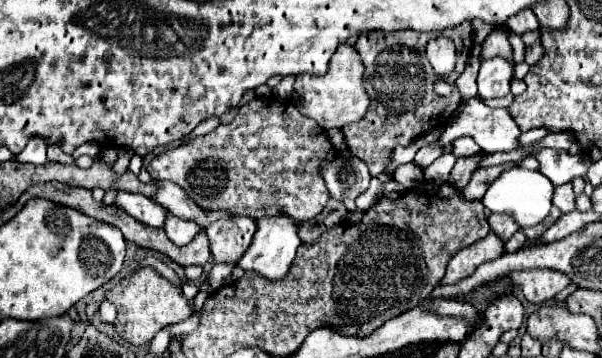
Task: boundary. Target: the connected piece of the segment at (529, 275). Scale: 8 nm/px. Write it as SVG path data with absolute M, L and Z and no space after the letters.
M527 270L527 272L517 272L511 274L513 284L517 284L525 298L531 304L543 304L553 300L563 288L571 284L567 276L555 270Z

